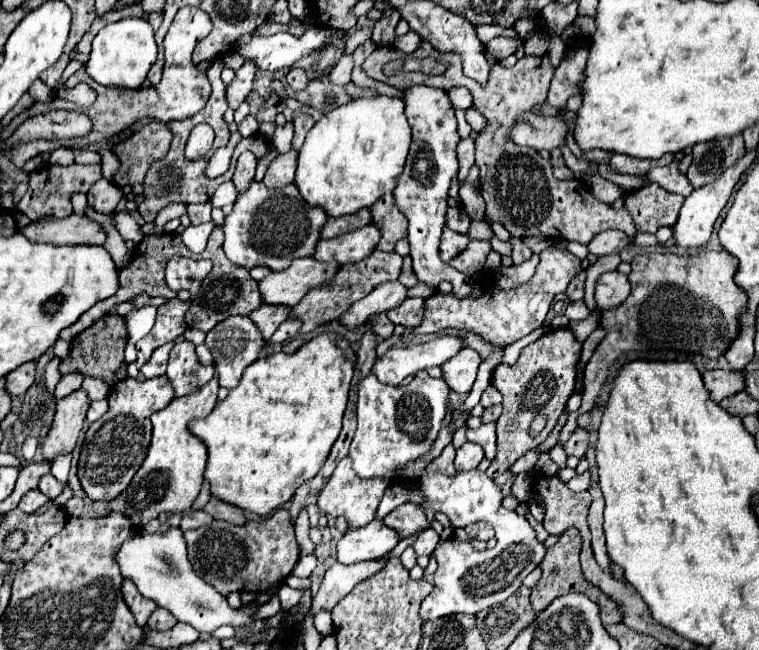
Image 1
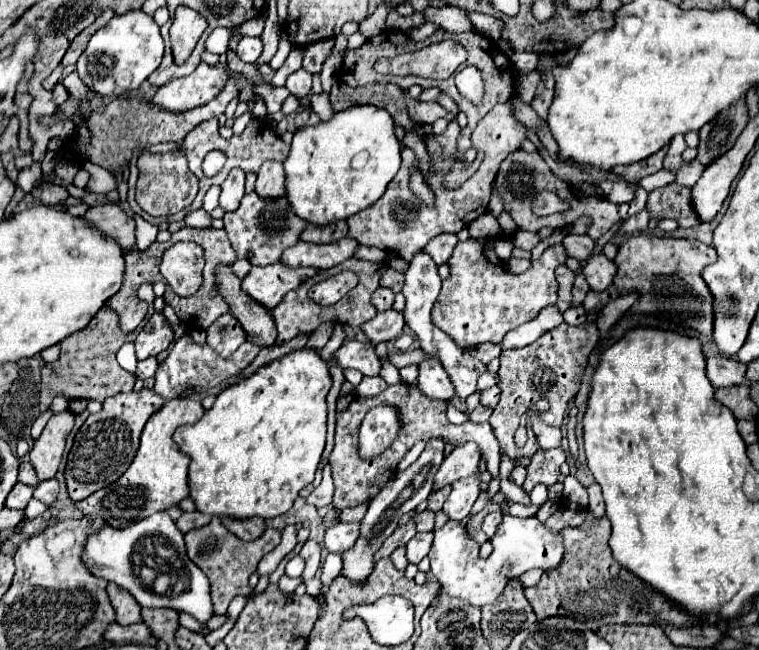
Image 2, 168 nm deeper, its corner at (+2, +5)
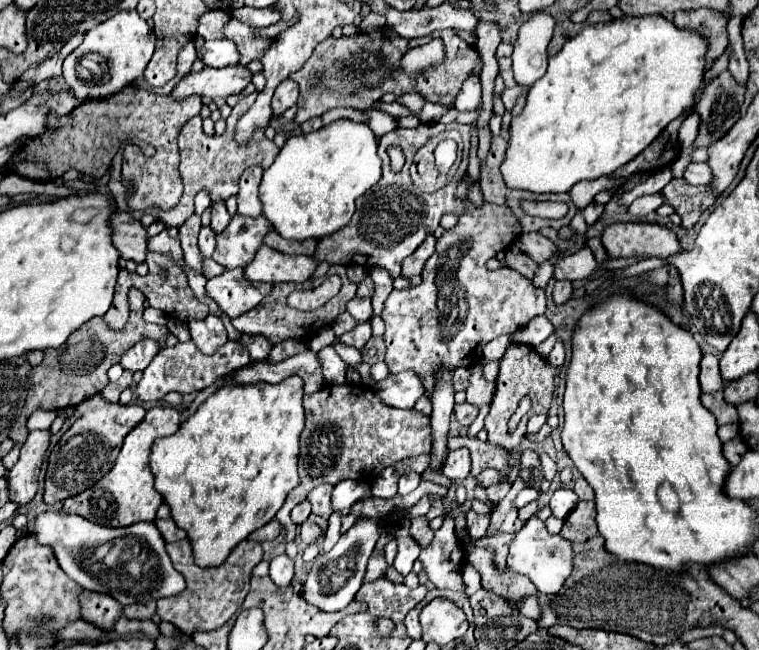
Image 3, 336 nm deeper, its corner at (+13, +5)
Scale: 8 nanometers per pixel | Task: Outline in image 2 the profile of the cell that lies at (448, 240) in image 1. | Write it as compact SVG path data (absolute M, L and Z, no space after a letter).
M441 233L441 235L433 237L433 239L425 245L425 253L431 255L431 259L433 259L437 265L443 265L443 263L447 263L447 259L451 257L455 245L457 245L457 235L453 235L453 233Z

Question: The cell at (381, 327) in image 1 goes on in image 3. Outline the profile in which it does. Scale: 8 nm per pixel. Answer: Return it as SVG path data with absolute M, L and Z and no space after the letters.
M332 265L328 275L340 275L340 279L342 279L342 289L340 289L340 293L338 293L334 299L330 299L326 305L322 305L322 307L318 307L318 309L306 313L306 311L292 309L292 307L286 303L286 299L288 299L288 295L290 295L292 291L296 291L296 289L310 289L310 287L318 285L322 279L304 281L302 285L298 285L298 283L278 283L278 285L266 295L266 299L264 299L258 307L254 307L252 311L248 311L248 313L244 313L244 315L232 319L232 325L234 325L236 331L240 331L240 333L250 333L250 335L256 335L256 333L258 333L258 335L266 335L272 345L280 343L282 339L290 339L290 337L292 337L292 339L310 339L310 335L314 335L318 329L330 327L330 325L334 323L334 319L336 319L340 313L346 311L346 303L356 297L358 285L348 279L344 265Z

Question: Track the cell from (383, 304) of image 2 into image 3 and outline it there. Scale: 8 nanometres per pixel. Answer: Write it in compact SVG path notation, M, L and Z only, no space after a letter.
M354 297L346 311L356 319L356 321L370 321L372 317L372 299L370 297Z

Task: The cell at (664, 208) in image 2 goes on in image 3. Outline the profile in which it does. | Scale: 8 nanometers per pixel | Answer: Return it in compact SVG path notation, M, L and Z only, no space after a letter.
M674 179L670 181L660 195L668 205L674 207L674 211L682 219L682 227L692 229L702 213L716 201L716 193L710 193L708 187L692 187L684 179Z

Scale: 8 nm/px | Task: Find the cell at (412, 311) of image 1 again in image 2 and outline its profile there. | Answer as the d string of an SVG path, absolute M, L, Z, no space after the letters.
M389 309L385 313L377 313L369 323L363 323L361 331L367 335L369 343L373 347L377 347L383 341L391 341L391 339L399 337L403 327L405 327L403 313L397 313L397 311Z

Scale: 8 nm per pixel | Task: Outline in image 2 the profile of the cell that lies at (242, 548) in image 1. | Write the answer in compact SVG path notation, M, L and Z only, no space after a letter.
M213 517L209 525L185 533L185 545L187 545L189 559L209 577L213 615L225 615L233 597L237 597L237 595L247 597L251 594L249 577L255 573L261 557L267 555L269 551L273 551L279 545L279 541L281 541L281 533L275 529L267 529L265 535L255 541L241 541L233 533L229 533L217 517Z

